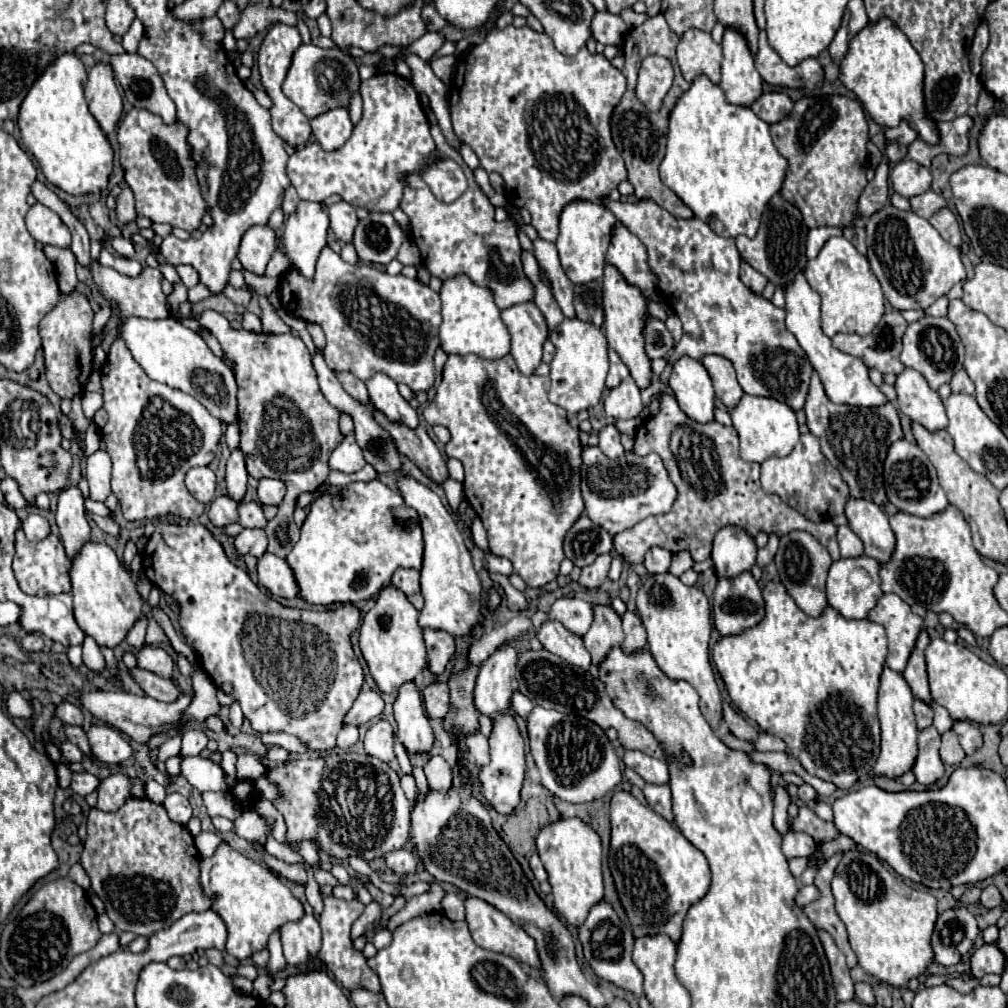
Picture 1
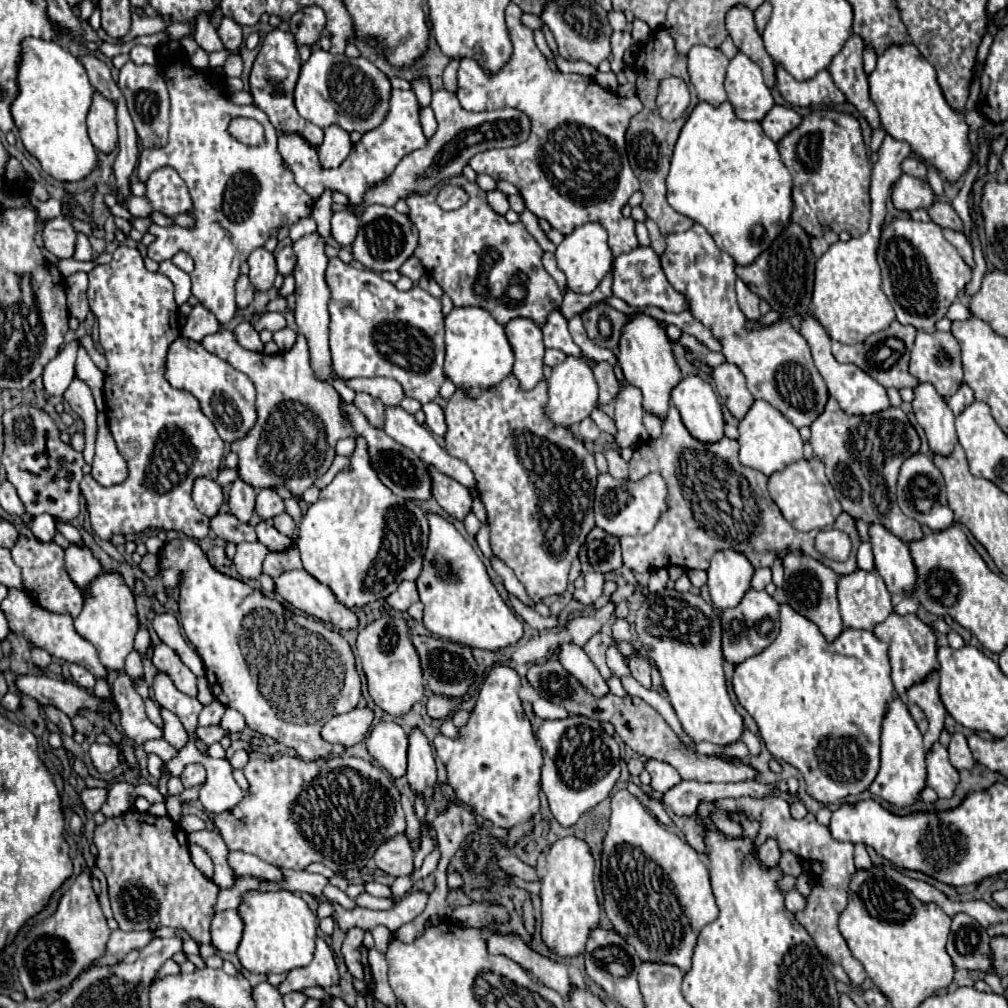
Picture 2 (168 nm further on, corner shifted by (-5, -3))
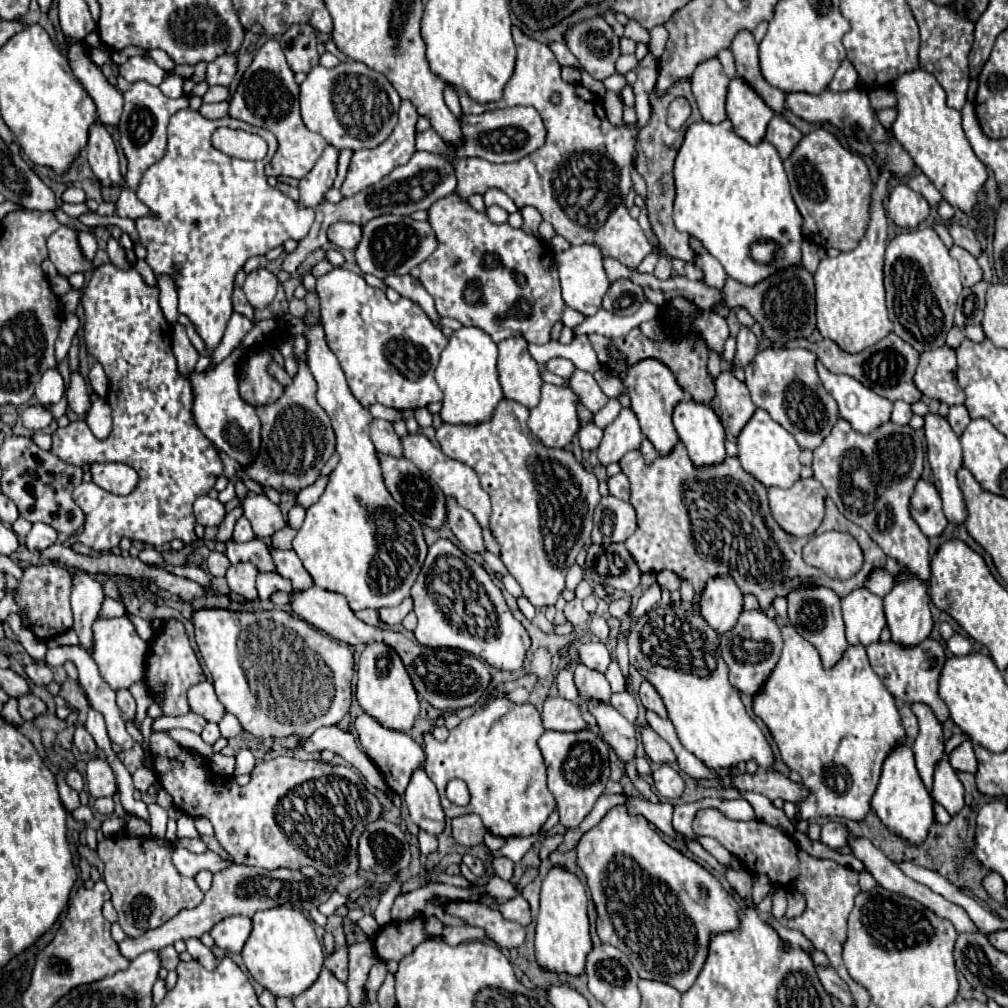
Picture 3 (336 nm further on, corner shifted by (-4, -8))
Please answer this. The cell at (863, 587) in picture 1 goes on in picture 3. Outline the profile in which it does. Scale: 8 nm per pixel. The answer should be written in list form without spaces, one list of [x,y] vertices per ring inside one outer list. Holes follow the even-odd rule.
[[[858,587],[842,597],[842,615],[846,623],[846,639],[850,645],[870,645],[880,639],[886,625],[882,611],[882,597],[866,587]]]

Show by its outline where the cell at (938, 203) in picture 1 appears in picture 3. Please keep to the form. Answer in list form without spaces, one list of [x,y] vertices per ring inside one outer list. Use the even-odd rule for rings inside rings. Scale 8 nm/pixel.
[[[950,223],[950,225],[948,225],[948,231],[950,231],[952,239],[954,239],[954,245],[964,247],[968,253],[972,253],[974,257],[978,257],[978,253],[980,253],[982,249],[980,249],[980,243],[978,243],[978,239],[974,237],[974,231],[972,231],[970,227],[962,227],[962,225],[958,225],[958,223]]]

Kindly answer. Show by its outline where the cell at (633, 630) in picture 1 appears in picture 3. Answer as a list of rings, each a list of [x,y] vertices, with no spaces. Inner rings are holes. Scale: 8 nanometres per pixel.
[[[642,681],[640,689],[638,689],[638,697],[640,697],[640,701],[642,701],[642,705],[644,705],[646,709],[656,711],[660,717],[668,717],[668,715],[666,715],[666,707],[664,707],[664,703],[662,703],[662,697],[658,695],[658,691],[654,691],[654,685],[652,685],[652,683]]]

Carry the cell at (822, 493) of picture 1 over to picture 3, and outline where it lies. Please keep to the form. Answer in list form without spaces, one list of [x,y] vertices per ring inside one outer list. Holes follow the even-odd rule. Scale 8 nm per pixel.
[[[798,479],[790,489],[768,489],[770,511],[790,535],[814,535],[826,513],[826,491],[814,479]]]

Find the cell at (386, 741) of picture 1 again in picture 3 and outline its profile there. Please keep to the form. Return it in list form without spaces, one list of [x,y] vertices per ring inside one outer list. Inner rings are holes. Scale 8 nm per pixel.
[[[360,715],[356,721],[356,731],[358,731],[358,739],[366,751],[366,755],[372,759],[372,763],[378,767],[378,771],[382,773],[384,781],[388,783],[388,787],[402,795],[406,791],[406,785],[410,781],[410,775],[414,769],[418,769],[424,763],[424,749],[406,733],[402,731],[390,731],[388,727],[382,727],[382,723],[378,723],[374,717],[370,715]]]

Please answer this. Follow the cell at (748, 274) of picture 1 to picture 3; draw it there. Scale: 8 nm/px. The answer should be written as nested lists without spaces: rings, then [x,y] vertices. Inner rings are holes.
[[[742,327],[740,333],[738,333],[738,337],[736,337],[736,341],[738,341],[738,349],[736,349],[736,357],[734,357],[732,363],[738,365],[738,367],[744,367],[758,353],[758,339],[750,331],[750,327]]]

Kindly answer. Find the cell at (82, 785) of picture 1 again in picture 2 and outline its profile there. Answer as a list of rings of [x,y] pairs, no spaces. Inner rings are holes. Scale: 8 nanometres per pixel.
[[[85,788],[81,792],[81,800],[83,800],[83,806],[87,808],[87,812],[95,814],[103,806],[103,802],[107,800],[107,790],[103,790],[103,788]]]

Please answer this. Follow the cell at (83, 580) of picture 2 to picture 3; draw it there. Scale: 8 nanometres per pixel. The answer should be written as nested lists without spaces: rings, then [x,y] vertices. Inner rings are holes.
[[[84,571],[72,573],[72,611],[74,611],[74,631],[80,637],[84,649],[92,649],[92,623],[100,613],[104,601],[102,585]]]

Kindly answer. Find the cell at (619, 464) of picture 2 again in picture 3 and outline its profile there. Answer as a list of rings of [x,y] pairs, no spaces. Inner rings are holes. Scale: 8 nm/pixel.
[[[624,473],[612,475],[608,479],[608,487],[610,487],[610,495],[614,495],[618,499],[624,499],[624,501],[630,499],[630,481],[628,481],[628,477]]]

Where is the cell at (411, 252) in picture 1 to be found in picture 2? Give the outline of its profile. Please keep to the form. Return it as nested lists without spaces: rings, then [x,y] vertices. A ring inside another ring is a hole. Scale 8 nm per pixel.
[[[411,256],[411,258],[409,258],[409,260],[399,268],[399,274],[401,274],[401,276],[411,278],[411,280],[413,280],[413,284],[417,284],[417,282],[419,282],[419,278],[425,274],[425,270],[423,270],[421,262],[419,262],[415,256]]]

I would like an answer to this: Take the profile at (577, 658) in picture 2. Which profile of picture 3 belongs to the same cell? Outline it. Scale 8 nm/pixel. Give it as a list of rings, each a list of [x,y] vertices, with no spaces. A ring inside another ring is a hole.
[[[584,703],[596,717],[602,739],[616,751],[622,761],[632,761],[636,751],[636,727],[622,717],[610,703]]]

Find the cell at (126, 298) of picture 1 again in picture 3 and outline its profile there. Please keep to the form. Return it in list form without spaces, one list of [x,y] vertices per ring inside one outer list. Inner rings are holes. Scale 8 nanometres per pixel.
[[[114,263],[100,265],[92,279],[88,281],[84,295],[82,295],[82,309],[84,309],[84,341],[88,353],[92,353],[104,367],[106,377],[110,381],[108,389],[108,403],[112,407],[112,433],[108,439],[96,439],[83,419],[70,423],[68,427],[60,427],[54,431],[52,439],[52,453],[58,455],[66,463],[106,463],[118,461],[130,465],[138,475],[138,487],[122,497],[100,489],[94,483],[82,483],[74,489],[74,501],[84,511],[86,523],[78,541],[92,547],[94,551],[110,551],[120,545],[122,537],[132,541],[142,541],[152,547],[160,547],[172,539],[180,539],[184,545],[196,541],[196,519],[192,511],[192,503],[198,495],[206,495],[216,479],[222,475],[222,459],[218,449],[210,443],[210,439],[198,429],[192,417],[192,389],[190,381],[178,373],[176,357],[172,353],[172,325],[166,321],[160,303],[160,289],[156,285],[148,285],[140,273],[130,269],[120,269]]]

